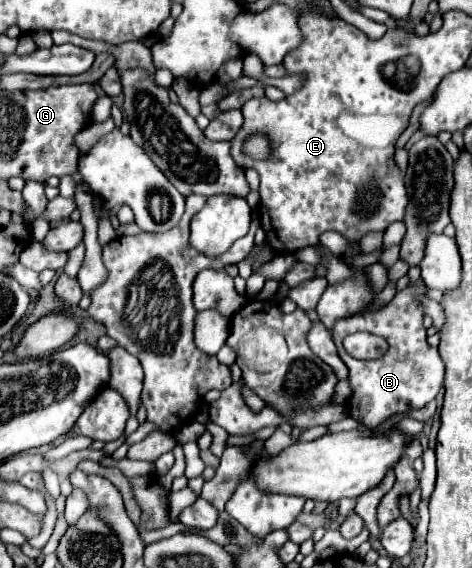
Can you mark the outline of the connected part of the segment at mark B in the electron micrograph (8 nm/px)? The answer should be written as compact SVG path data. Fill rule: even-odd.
M425 285L419 289L407 287L401 293L393 297L389 305L375 313L363 313L363 315L353 315L347 319L339 319L333 329L333 341L337 345L339 357L349 369L349 385L353 389L353 395L349 397L347 409L353 419L361 423L361 427L373 429L379 427L385 419L397 413L405 413L411 409L421 409L429 401L433 401L443 387L443 375L445 367L443 361L437 353L435 347L429 347L425 341L425 327L423 327L423 307L415 299L417 291L425 291ZM357 331L367 331L373 335L379 335L387 341L389 349L385 351L383 357L379 359L353 359L345 349L343 349L343 339L351 333Z

